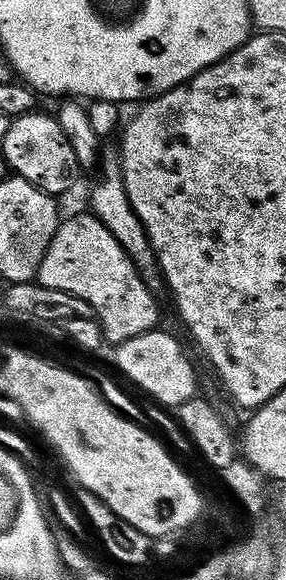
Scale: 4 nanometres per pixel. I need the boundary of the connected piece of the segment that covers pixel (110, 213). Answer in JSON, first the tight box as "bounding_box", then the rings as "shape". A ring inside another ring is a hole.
{"bounding_box":[90,150,165,293],"shape":[[[114,150],[102,152],[102,167],[103,172],[100,173],[99,180],[91,187],[90,214],[97,216],[101,225],[105,225],[105,229],[109,229],[109,233],[113,233],[113,237],[117,237],[117,245],[121,245],[121,249],[125,249],[125,253],[133,261],[137,273],[143,278],[143,284],[150,287],[152,292],[159,293],[159,290],[162,292],[165,284],[163,275],[159,271],[159,262],[153,253],[153,245],[145,233],[145,225],[141,225],[133,205],[129,205],[129,197],[125,193],[123,184],[123,173],[119,170],[119,157]]]}

